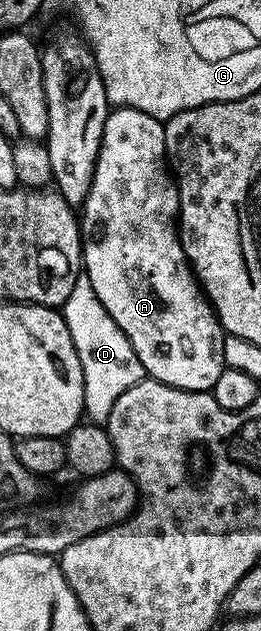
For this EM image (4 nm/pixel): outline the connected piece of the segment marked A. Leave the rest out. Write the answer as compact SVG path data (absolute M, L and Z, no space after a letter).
M113 107L106 118L106 126L102 134L102 146L98 150L98 162L94 166L94 178L90 182L90 190L86 194L84 203L78 212L80 221L80 247L82 249L82 272L90 278L90 286L102 302L102 306L118 322L118 326L130 338L130 346L134 346L134 354L142 362L145 373L151 379L161 380L182 390L191 392L207 392L218 382L218 374L224 369L223 342L226 335L220 327L220 321L216 319L216 312L208 303L208 297L202 294L200 281L197 280L195 271L189 264L186 254L180 245L180 233L178 231L177 217L180 215L180 195L176 189L176 181L169 169L166 167L166 142L164 141L164 124L150 114L133 108Z

